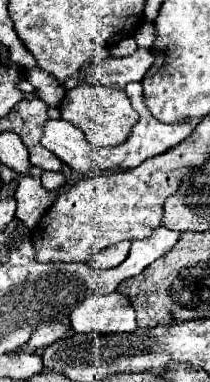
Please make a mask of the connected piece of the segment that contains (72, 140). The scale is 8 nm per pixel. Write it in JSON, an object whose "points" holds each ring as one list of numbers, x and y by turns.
{"points":[[129,83,125,87,125,93,127,97,131,99,131,105,133,109,139,113,139,121,137,125,133,125,127,141,119,143,117,147,107,147,107,149,97,149,93,147,85,135,81,133,79,127,71,125,69,121,47,121,45,127,43,127,43,137,41,137,41,145,51,151,53,155,57,155,63,163,67,163,73,171,77,173,83,173,83,175,93,175,95,171,103,171,103,169,131,169,131,167,137,167,141,165,145,159,149,157,155,157,155,155,161,155,169,149,173,149,173,145,179,145,191,131,193,127,191,125,165,125,165,123,159,123,151,117,151,113,145,109,145,103,141,101,141,85,139,83]]}

